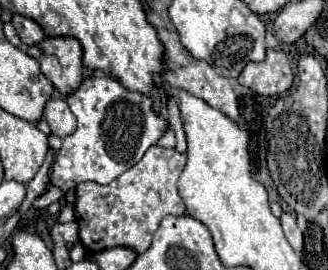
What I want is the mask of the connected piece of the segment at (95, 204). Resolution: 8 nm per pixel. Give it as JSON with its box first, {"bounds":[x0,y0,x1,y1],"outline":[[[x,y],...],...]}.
{"bounds":[75,146,185,254],"outline":[[[151,146],[145,156],[127,172],[117,176],[111,184],[81,182],[77,186],[75,216],[79,224],[79,236],[87,250],[99,252],[113,246],[133,248],[137,254],[145,252],[151,244],[159,222],[167,216],[185,214],[185,204],[177,192],[177,180],[185,168],[185,154]]]}

